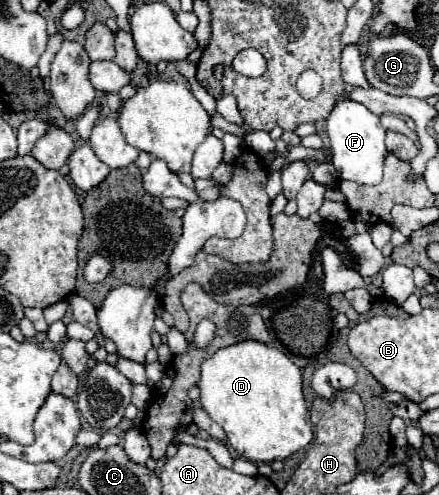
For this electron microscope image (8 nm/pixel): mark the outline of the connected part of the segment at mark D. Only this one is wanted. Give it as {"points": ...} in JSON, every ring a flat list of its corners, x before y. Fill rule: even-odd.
{"points":[[244,340,220,348,202,362,198,388,202,408,226,430,230,446,252,462,284,460,314,440,312,424,306,422,302,372,288,354,274,346]]}

